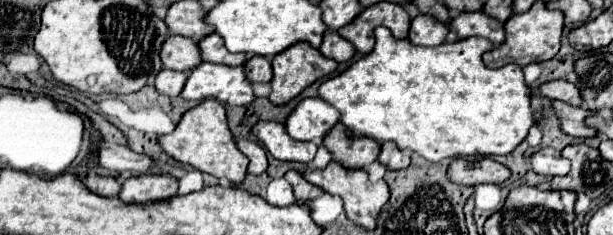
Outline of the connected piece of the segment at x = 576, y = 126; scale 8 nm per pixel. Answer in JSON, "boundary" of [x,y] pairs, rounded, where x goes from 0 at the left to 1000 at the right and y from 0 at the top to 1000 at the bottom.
{"boundary":[[[909,426],[899,434],[899,443],[902,443],[902,468],[905,468],[905,485],[909,485],[912,519],[915,519],[915,553],[922,570],[928,570],[928,579],[951,579],[951,587],[971,579],[967,545],[954,536],[954,519],[951,519],[958,494],[964,494],[971,477],[961,477],[961,468],[948,460],[948,451],[928,451],[928,443],[909,434]]]}

